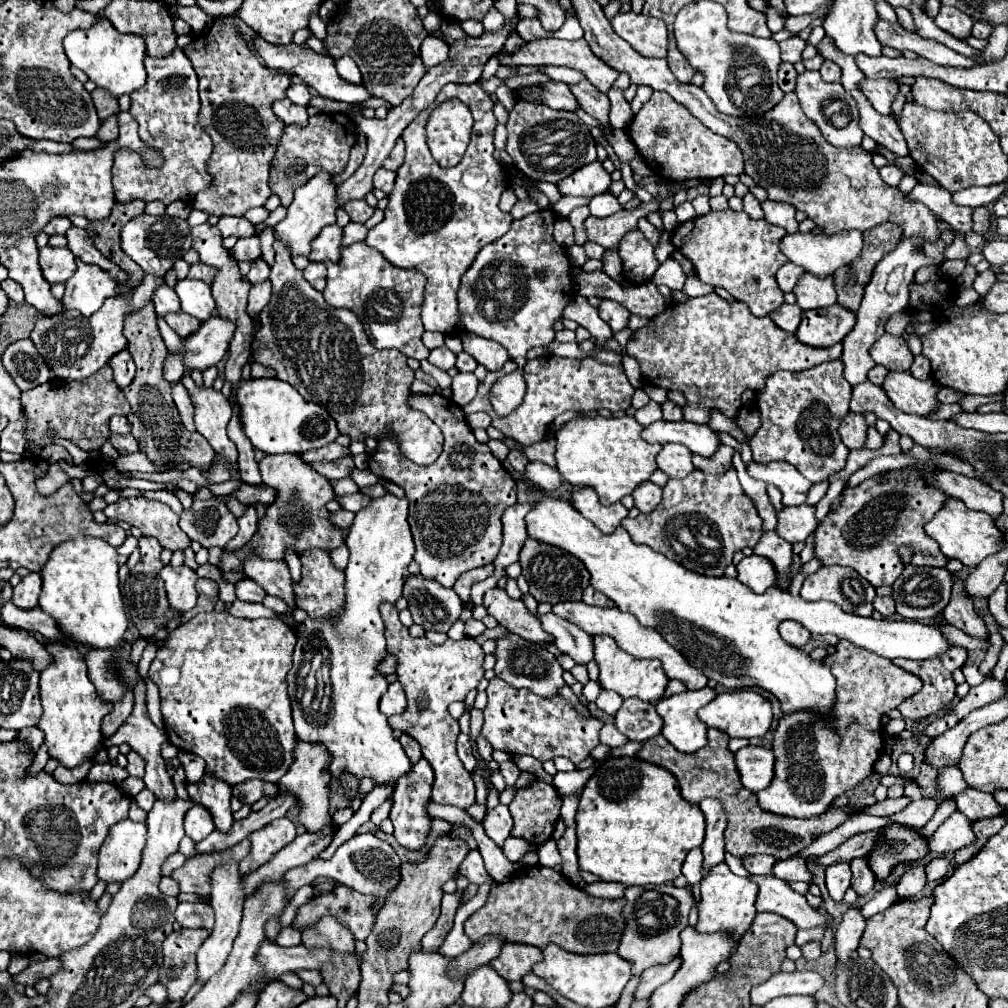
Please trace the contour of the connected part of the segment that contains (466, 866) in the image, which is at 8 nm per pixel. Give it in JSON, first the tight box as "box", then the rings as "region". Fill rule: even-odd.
{"box":[459,848,489,884],"region":[[[477,848],[471,850],[469,856],[463,860],[463,864],[459,866],[459,874],[467,876],[475,884],[483,884],[489,878],[489,874],[485,870],[485,864],[483,864],[483,856]]]}

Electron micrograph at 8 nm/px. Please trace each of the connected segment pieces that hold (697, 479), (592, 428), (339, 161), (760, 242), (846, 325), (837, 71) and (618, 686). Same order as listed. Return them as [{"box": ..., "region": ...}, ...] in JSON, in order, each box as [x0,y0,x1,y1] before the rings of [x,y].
[{"box":[621,466,763,576],"region":[[[733,466],[721,476],[711,476],[695,468],[683,480],[669,478],[659,506],[649,514],[625,518],[621,526],[631,534],[635,544],[647,544],[703,576],[723,576],[733,554],[743,548],[755,548],[763,536],[763,520],[753,498],[741,488]]]},{"box":[557,418,661,506],"region":[[[575,418],[563,424],[563,428],[557,432],[557,470],[561,476],[577,486],[585,488],[591,486],[599,494],[599,500],[605,506],[611,506],[619,502],[623,496],[631,494],[637,484],[643,480],[649,480],[651,472],[657,468],[655,456],[661,450],[661,444],[649,444],[641,438],[643,426],[631,418]]]},{"box":[269,112,357,206],"region":[[[341,112],[315,114],[309,118],[309,124],[303,130],[297,130],[297,126],[287,126],[271,164],[271,176],[269,176],[271,192],[281,198],[283,206],[289,206],[295,190],[303,186],[307,180],[311,180],[315,174],[319,172],[327,172],[331,176],[341,174],[347,166],[349,152],[355,146],[355,142],[357,142],[355,122],[353,118]]]},{"box":[671,208,787,316],"region":[[[731,208],[723,212],[709,212],[687,220],[671,234],[673,246],[693,262],[693,270],[701,282],[715,288],[725,288],[735,300],[745,302],[753,316],[767,316],[783,304],[783,290],[775,280],[777,268],[787,264],[779,244],[787,234],[785,228],[771,226],[765,220],[753,220],[745,212]]]},{"box":[795,304,855,348],"region":[[[833,304],[821,310],[807,310],[803,312],[803,320],[795,332],[797,340],[815,346],[815,348],[829,348],[831,344],[841,342],[847,332],[855,326],[855,314],[851,310]]]},{"box":[819,62,841,82],"region":[[[823,62],[823,66],[819,68],[819,74],[827,82],[839,82],[841,80],[841,68],[833,62]]]},{"box":[593,636,669,702],"region":[[[593,636],[595,642],[595,660],[599,664],[599,682],[605,690],[617,692],[621,698],[639,698],[643,702],[659,702],[669,684],[667,674],[663,672],[659,660],[639,660],[623,652],[611,636]]]}]

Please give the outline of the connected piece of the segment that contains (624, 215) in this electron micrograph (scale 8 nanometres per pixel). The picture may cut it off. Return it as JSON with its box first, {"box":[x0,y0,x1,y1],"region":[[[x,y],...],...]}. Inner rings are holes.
{"box":[585,198,659,248],"region":[[[655,198],[651,204],[641,204],[641,208],[635,208],[635,210],[619,210],[617,214],[611,214],[607,218],[595,218],[595,216],[589,216],[585,220],[585,234],[587,234],[587,240],[591,242],[597,242],[601,244],[603,248],[617,248],[619,246],[619,240],[631,232],[631,230],[637,230],[637,222],[639,218],[643,218],[645,214],[649,212],[655,212],[659,210],[659,200]]]}

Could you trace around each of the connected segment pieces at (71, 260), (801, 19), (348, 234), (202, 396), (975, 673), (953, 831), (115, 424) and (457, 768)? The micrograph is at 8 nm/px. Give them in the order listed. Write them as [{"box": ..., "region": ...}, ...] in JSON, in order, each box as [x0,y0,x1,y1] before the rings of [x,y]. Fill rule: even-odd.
[{"box":[39,246,75,284],"region":[[[45,246],[39,250],[39,264],[43,270],[43,278],[49,284],[67,282],[71,274],[75,274],[75,256],[69,248],[53,248]]]},{"box":[785,8,829,34],"region":[[[827,8],[827,10],[823,10],[823,14],[805,14],[805,16],[789,16],[789,18],[787,18],[787,22],[785,22],[785,30],[787,30],[787,32],[791,32],[791,34],[797,34],[799,30],[807,28],[807,26],[809,26],[809,22],[811,22],[813,18],[825,18],[827,14],[829,14],[829,8]]]},{"box":[343,222,367,246],"region":[[[349,222],[343,228],[343,246],[353,244],[353,242],[365,242],[367,238],[367,228],[365,224],[357,224],[357,222]]]},{"box":[183,376,237,468],"region":[[[187,376],[183,378],[183,386],[189,390],[193,402],[195,402],[195,424],[197,432],[201,432],[211,448],[223,456],[231,468],[237,466],[237,448],[227,436],[227,422],[231,418],[231,406],[229,400],[215,392],[213,388],[197,388],[195,382]]]},{"box":[961,664,985,686],"region":[[[967,664],[967,666],[963,666],[961,670],[963,670],[963,674],[965,674],[969,686],[977,686],[977,684],[981,684],[981,682],[985,680],[985,678],[979,674],[979,670],[977,670],[975,664]]]},{"box":[929,810,975,854],"region":[[[957,810],[929,838],[929,848],[935,854],[949,854],[973,842],[975,842],[975,834],[971,832],[971,820]]]},{"box":[111,416,131,434],"region":[[[113,416],[111,418],[111,432],[129,434],[131,432],[131,422],[125,416]]]},{"box":[381,604,485,810],"region":[[[383,604],[381,616],[385,622],[387,650],[389,654],[395,654],[399,658],[397,676],[407,696],[407,710],[399,716],[391,716],[389,724],[393,730],[399,729],[419,742],[423,758],[431,764],[435,772],[431,798],[437,804],[451,804],[467,810],[471,804],[475,804],[475,786],[471,774],[465,770],[457,756],[455,740],[459,736],[459,724],[449,716],[447,706],[455,700],[465,700],[467,692],[471,688],[477,688],[477,684],[485,676],[485,652],[475,640],[469,640],[467,636],[459,642],[447,640],[441,646],[425,638],[411,638],[409,630],[399,622],[399,612],[393,604]]]}]

